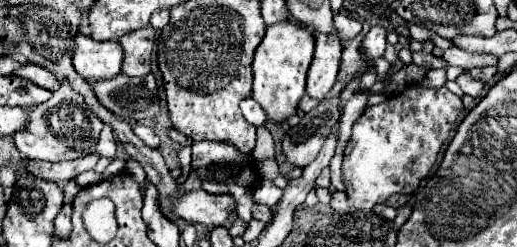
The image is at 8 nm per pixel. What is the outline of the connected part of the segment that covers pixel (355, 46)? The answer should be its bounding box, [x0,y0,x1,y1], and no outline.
[325,31,369,99]

